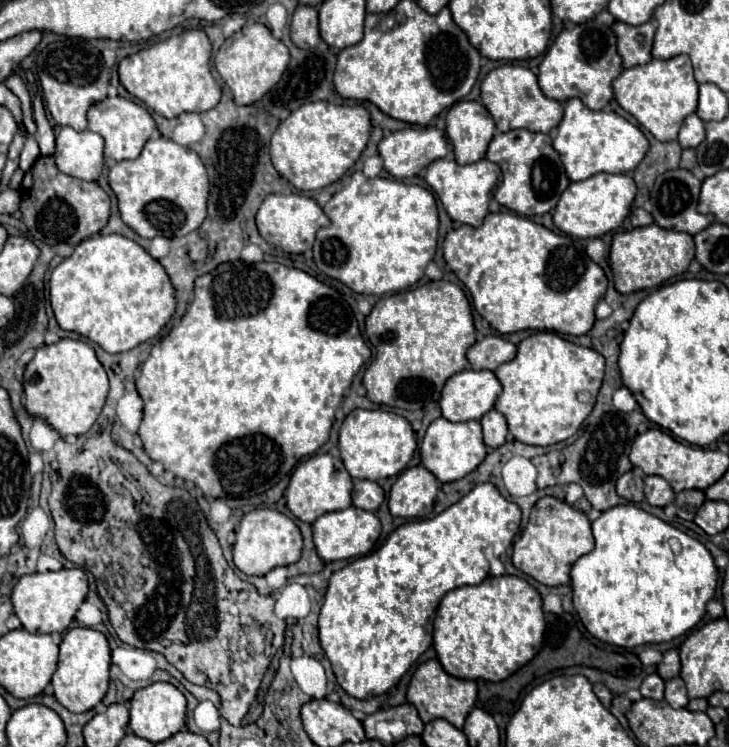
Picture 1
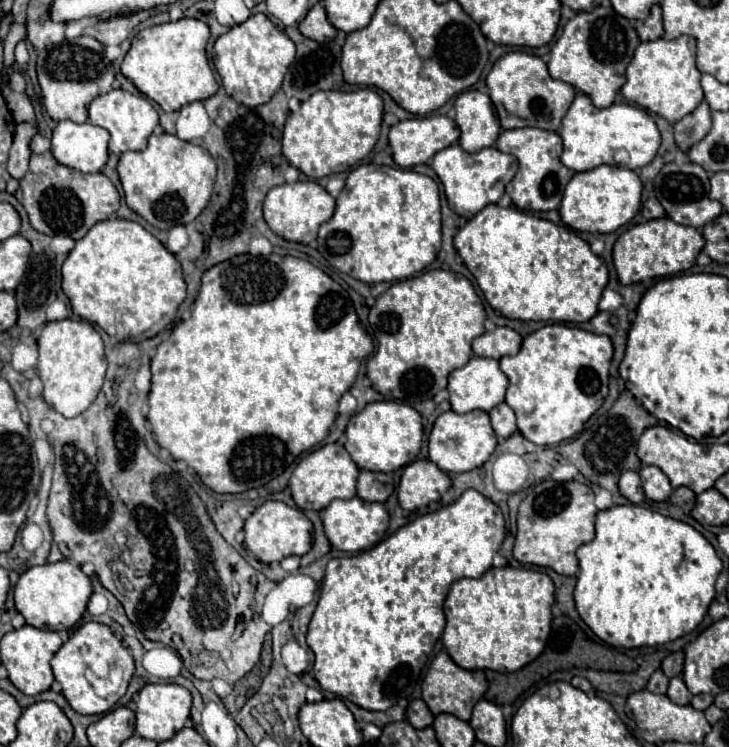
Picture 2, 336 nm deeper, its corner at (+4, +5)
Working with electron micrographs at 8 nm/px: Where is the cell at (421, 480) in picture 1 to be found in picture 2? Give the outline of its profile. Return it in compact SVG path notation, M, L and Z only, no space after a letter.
M424 459L424 461L412 461L406 465L400 485L398 485L398 501L402 509L414 511L422 505L428 505L430 501L438 501L442 493L450 487L450 477L438 469L436 463Z

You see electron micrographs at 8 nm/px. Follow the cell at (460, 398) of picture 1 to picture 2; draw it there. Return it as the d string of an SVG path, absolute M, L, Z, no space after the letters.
M472 357L464 367L454 369L448 377L450 405L456 413L474 409L490 411L504 401L508 377L500 371L496 359Z

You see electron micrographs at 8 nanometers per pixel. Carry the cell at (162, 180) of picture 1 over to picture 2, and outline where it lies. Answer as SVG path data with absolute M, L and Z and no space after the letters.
M162 133L150 135L144 151L122 153L118 161L118 175L128 207L152 227L170 229L176 223L192 223L204 211L214 189L216 163L204 147L182 141L176 135Z

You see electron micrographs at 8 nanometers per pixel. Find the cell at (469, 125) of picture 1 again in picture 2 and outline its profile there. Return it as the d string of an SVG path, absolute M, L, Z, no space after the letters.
M464 91L454 101L456 125L460 129L460 147L476 153L492 147L500 135L500 123L490 103L490 97L480 91Z

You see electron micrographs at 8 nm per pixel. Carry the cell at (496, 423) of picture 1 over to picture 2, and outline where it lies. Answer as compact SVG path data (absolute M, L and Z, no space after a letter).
M500 403L498 407L494 407L488 415L490 415L490 421L492 421L492 429L498 437L506 439L506 437L510 437L512 433L518 431L514 411L506 403Z

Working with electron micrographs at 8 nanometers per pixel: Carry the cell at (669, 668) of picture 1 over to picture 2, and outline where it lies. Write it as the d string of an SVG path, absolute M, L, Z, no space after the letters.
M676 651L676 653L666 655L664 661L662 661L662 671L664 671L666 677L680 675L682 673L682 667L684 667L684 653L682 651Z

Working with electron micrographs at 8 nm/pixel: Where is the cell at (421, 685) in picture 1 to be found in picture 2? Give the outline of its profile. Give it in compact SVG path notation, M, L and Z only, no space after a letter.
M440 651L434 657L434 661L430 663L428 673L422 681L422 699L434 715L450 713L450 715L456 715L462 721L468 721L470 715L472 715L474 703L484 697L486 689L488 689L488 683L486 683L484 671L466 671L466 669L458 667L446 651Z

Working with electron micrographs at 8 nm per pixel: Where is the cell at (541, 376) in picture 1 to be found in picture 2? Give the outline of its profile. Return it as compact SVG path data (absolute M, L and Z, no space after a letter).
M560 323L546 325L530 333L516 355L500 359L500 369L510 381L506 391L506 403L516 413L518 431L536 445L556 445L574 437L608 395L608 369L612 353L614 349L606 335L594 335Z

